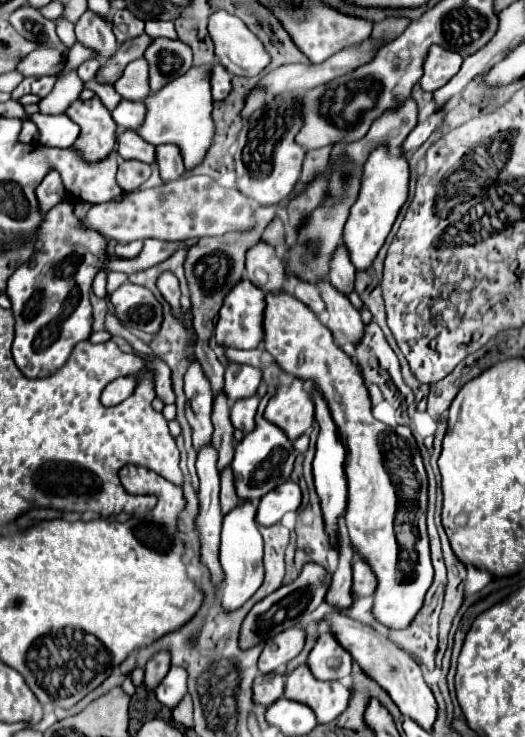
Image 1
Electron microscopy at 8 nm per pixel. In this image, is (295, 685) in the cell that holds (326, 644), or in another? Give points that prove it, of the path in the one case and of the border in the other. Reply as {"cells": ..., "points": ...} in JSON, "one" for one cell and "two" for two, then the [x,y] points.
{"cells":"two","points":[[307,662],[309,664],[309,667],[311,668],[311,671],[319,679],[322,679],[323,681],[345,681]]}

